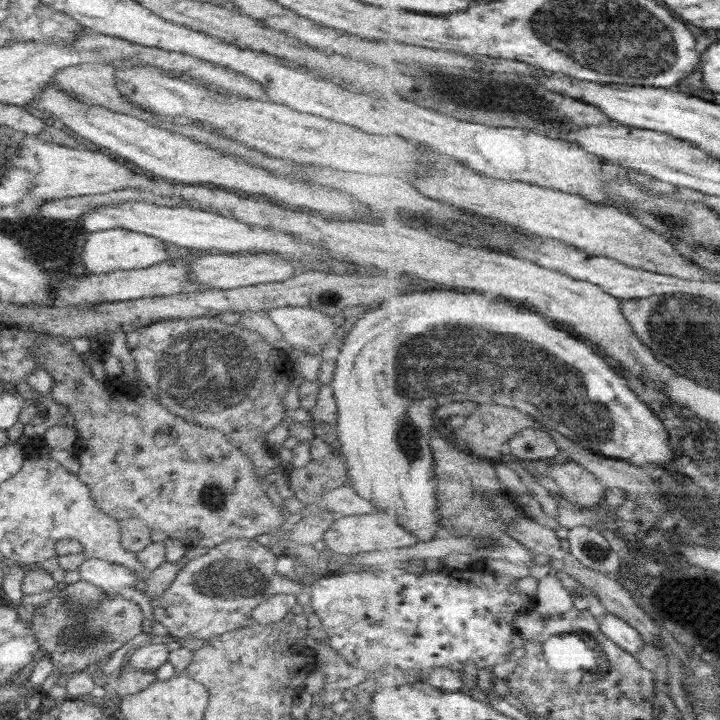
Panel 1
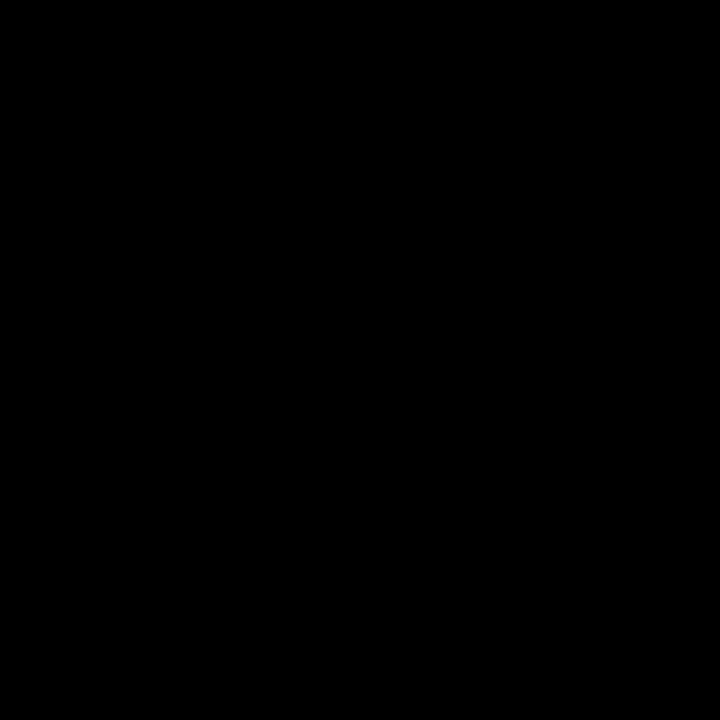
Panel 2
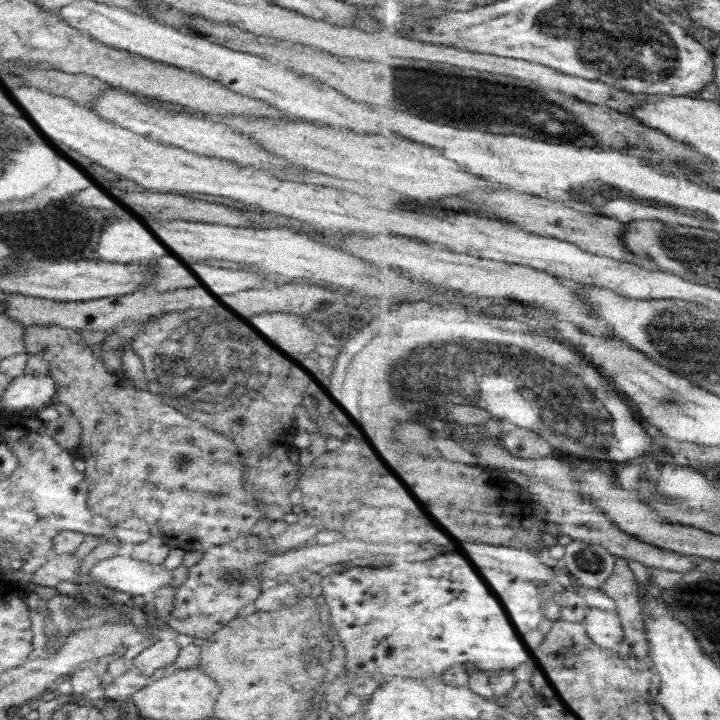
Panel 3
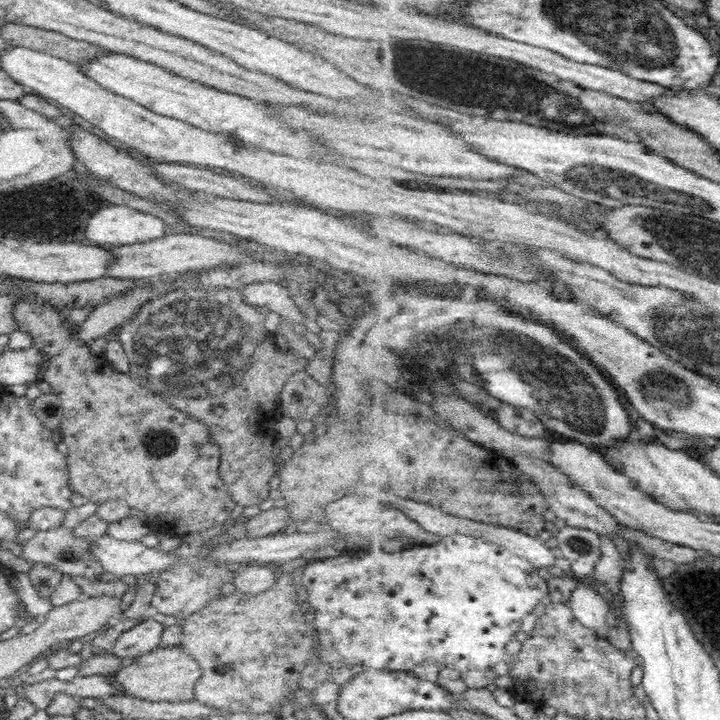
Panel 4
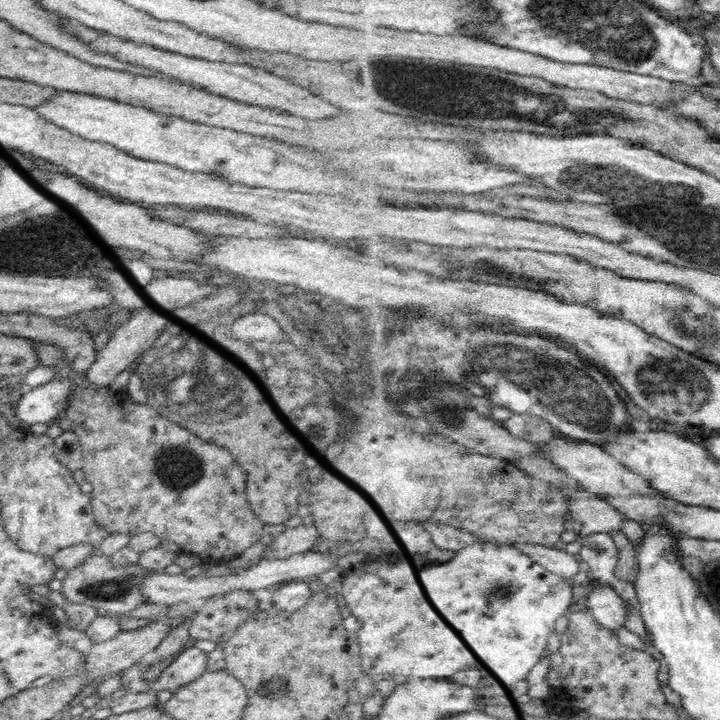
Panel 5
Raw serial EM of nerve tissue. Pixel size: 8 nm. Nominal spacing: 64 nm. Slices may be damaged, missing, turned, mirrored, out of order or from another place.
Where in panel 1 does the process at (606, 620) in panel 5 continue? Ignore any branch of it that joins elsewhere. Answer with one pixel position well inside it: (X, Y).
(624, 633)

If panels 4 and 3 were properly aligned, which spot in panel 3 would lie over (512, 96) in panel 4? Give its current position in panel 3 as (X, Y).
(512, 113)

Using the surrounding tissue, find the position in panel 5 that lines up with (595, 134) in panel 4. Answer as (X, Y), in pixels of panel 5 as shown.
(583, 133)

